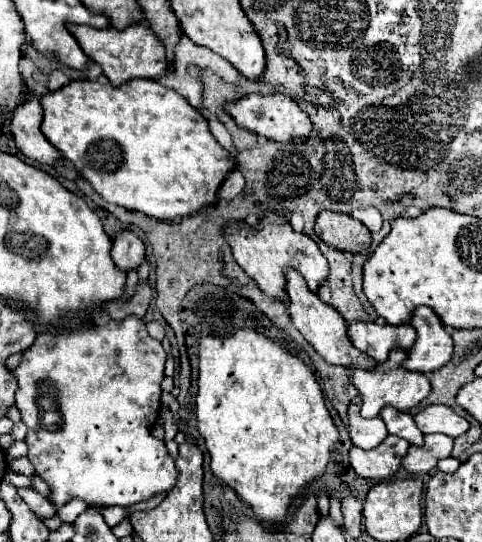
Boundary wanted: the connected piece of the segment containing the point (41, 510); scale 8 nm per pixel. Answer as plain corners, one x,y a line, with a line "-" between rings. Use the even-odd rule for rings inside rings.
19,489
19,495
39,517
45,519
45,517
55,515
55,507
43,495
39,495
35,489

